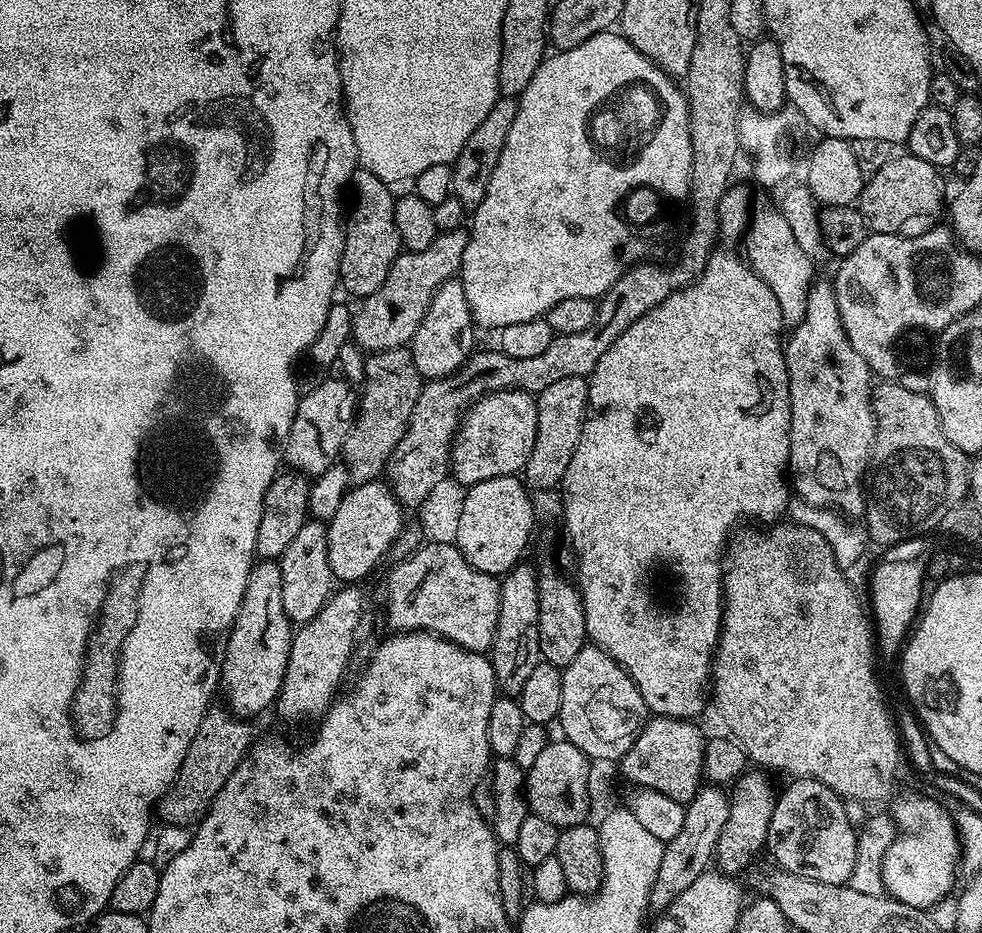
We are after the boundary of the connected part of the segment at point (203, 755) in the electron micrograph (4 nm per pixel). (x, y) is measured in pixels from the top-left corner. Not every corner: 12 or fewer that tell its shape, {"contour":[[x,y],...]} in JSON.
{"contour":[[223,707],[202,718],[158,805],[165,825],[199,824],[254,743]]}

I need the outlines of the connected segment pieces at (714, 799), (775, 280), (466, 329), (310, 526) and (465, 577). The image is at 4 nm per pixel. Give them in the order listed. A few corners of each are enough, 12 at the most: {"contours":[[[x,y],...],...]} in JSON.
{"contours":[[[704,786],[665,843],[648,907],[669,908],[714,860],[729,793]],[[775,203],[755,205],[748,265],[785,322],[806,314],[814,261]],[[458,278],[438,286],[410,345],[425,381],[468,361],[474,329]],[[309,519],[286,546],[282,610],[310,622],[334,591],[327,527]],[[421,543],[388,576],[392,630],[487,653],[500,580],[455,543]]]}

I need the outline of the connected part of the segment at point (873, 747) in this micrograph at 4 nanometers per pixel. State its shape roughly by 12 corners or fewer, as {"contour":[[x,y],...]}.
{"contour":[[735,533],[710,690],[753,765],[884,800],[830,542]]}

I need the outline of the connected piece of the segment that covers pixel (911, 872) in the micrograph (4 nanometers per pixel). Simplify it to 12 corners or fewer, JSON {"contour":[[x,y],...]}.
{"contour":[[904,796],[883,891],[931,910],[957,887],[962,841],[936,800]]}

